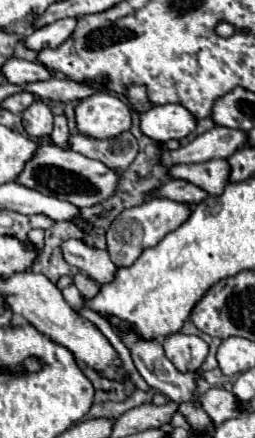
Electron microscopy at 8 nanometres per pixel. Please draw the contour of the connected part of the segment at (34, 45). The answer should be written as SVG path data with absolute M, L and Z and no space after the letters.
M62 18L58 22L52 22L40 30L34 30L24 40L24 44L34 52L38 52L42 48L58 48L60 44L64 44L72 36L76 22L78 22L78 18Z

